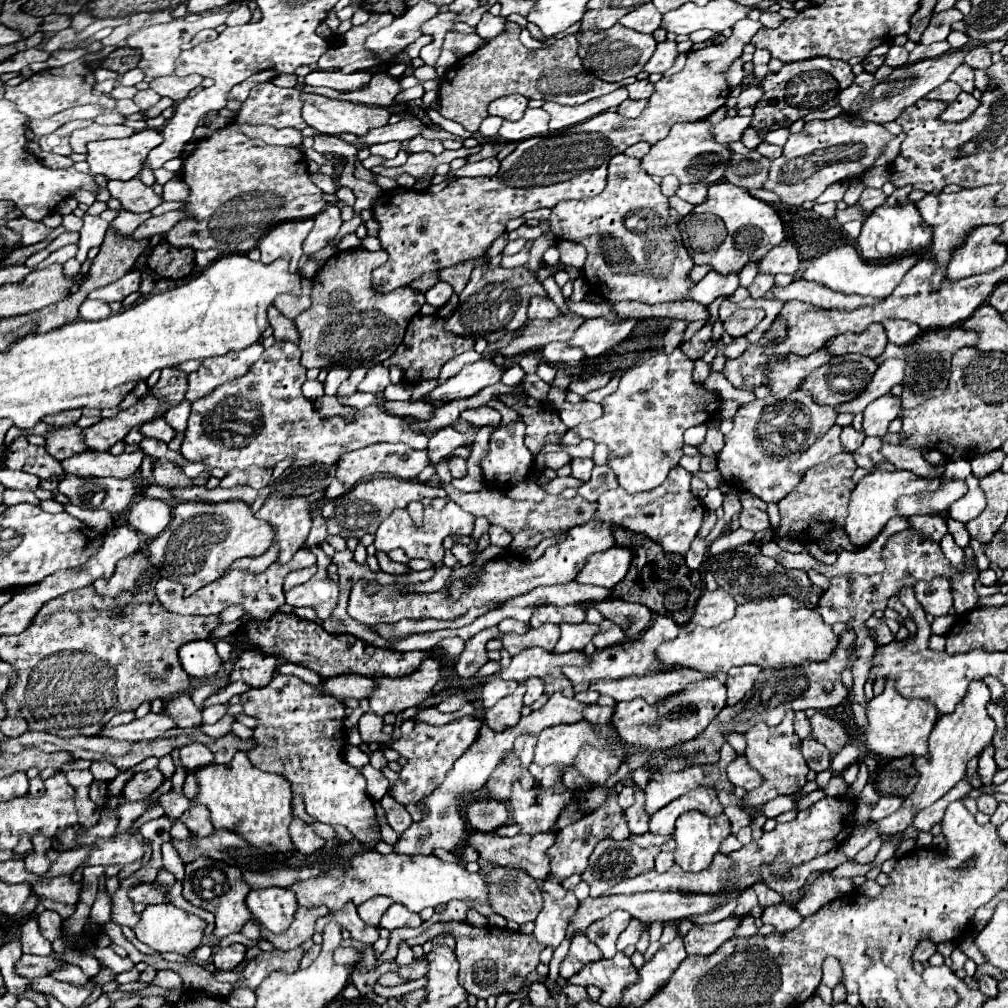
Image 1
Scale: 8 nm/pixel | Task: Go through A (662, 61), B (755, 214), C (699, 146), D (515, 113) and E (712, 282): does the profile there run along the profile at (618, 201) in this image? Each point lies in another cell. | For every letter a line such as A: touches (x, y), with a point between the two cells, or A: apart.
A: apart
B: touches (688, 249)
C: touches (644, 170)
D: apart
E: touches (691, 290)

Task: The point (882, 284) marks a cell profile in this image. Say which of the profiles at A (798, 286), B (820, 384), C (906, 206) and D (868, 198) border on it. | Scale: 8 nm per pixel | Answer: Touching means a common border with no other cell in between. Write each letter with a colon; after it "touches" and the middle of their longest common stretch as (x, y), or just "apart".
A: touches (839, 291)
B: apart
C: touches (880, 259)
D: apart

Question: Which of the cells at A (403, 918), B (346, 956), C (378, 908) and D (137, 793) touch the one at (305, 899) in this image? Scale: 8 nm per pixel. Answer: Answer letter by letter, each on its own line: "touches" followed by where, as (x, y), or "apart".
A: touches (405, 907)
B: apart
C: touches (377, 895)
D: apart

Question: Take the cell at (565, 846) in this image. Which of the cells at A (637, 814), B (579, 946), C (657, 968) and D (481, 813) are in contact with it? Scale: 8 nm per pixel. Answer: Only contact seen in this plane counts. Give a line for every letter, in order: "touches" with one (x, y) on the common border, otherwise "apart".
A: touches (626, 821)
B: apart
C: apart
D: apart

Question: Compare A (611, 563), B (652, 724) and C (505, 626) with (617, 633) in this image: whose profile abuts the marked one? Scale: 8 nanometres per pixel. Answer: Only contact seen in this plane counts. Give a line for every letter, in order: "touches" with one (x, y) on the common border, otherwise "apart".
A: apart
B: apart
C: apart

